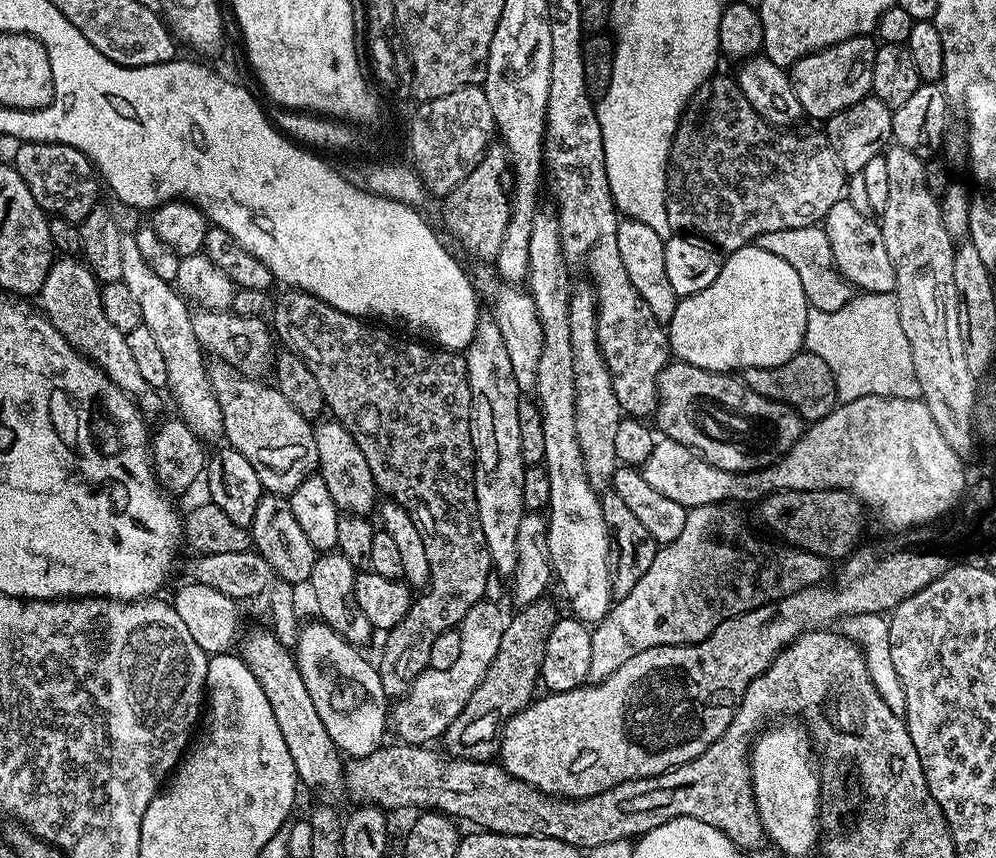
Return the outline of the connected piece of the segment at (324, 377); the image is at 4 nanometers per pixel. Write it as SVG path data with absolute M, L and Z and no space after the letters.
M284 290L280 297L277 295L270 313L271 320L284 343L282 345L310 366L310 374L314 374L318 382L326 408L332 411L329 413L346 426L354 442L358 442L358 450L366 454L377 489L402 505L414 518L422 534L422 546L426 546L426 562L429 563L427 589L413 599L408 616L386 632L380 664L378 662L378 671L389 685L407 685L428 671L434 638L460 625L468 611L485 599L487 580L494 572L492 555L478 518L476 487L472 477L472 391L467 375L447 368L431 352L431 347L407 344L383 332L380 329L383 327L346 314L309 292Z

